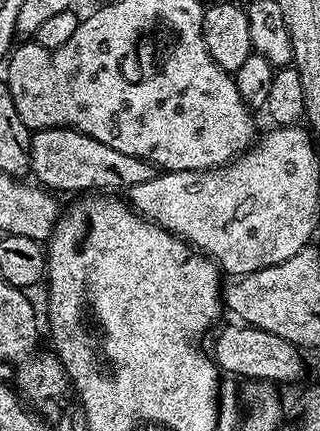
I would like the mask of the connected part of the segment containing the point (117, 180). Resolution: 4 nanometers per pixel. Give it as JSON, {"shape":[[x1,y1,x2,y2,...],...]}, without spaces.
{"shape":[[64,128,33,131,30,140,30,168,33,177,38,177,37,181,47,191,67,190,74,195,79,192,114,192,117,186,129,188,144,184,144,180,152,180,156,173,153,162,145,162,136,156,124,156,124,152,116,152,116,148,100,144,100,140,92,140,92,136,84,132]]}

